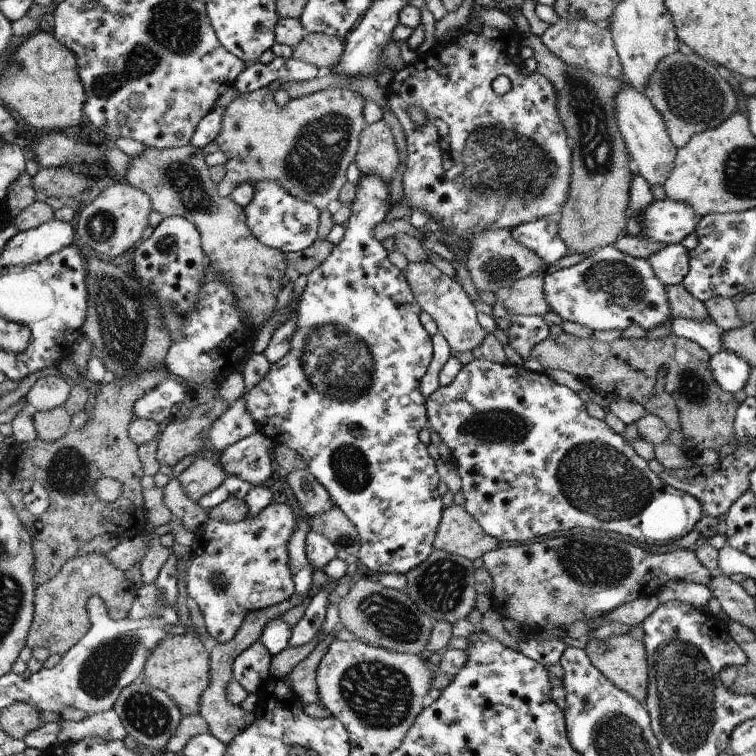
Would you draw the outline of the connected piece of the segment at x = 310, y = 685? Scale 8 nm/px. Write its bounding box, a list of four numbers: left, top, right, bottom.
[287,637,336,703]

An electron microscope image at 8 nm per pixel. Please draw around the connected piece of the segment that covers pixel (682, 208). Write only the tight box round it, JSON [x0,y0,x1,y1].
[640,199,695,245]

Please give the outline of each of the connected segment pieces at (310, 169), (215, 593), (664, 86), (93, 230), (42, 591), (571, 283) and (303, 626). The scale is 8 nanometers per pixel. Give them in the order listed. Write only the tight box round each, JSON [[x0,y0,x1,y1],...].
[[216,87,367,210],[187,502,296,643],[643,50,736,149],[74,183,153,258],[27,553,134,656],[543,245,674,331],[289,584,329,647]]

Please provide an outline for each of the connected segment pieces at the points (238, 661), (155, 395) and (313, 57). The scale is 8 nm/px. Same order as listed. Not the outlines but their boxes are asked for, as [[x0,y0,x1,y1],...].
[[232,640,272,693],[133,376,189,424],[293,33,344,69]]

